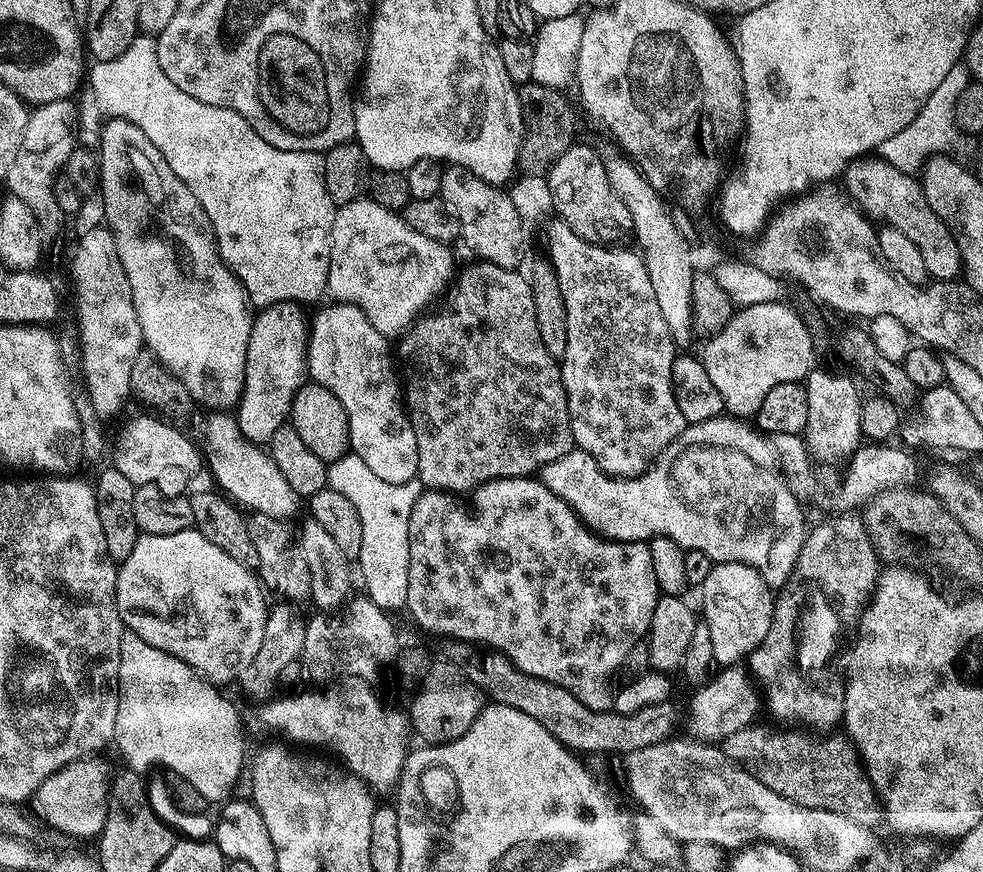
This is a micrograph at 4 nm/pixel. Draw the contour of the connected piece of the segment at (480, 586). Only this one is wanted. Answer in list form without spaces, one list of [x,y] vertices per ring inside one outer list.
[[[512,476],[508,480],[489,480],[488,483],[480,485],[471,493],[470,499],[472,501],[467,504],[467,499],[461,498],[459,495],[450,492],[441,492],[439,490],[424,490],[421,491],[419,498],[414,502],[414,510],[410,510],[410,574],[408,575],[408,589],[406,590],[406,598],[408,599],[406,605],[406,612],[409,612],[422,627],[430,632],[438,632],[442,638],[455,638],[457,641],[466,641],[470,644],[477,644],[482,642],[493,651],[504,653],[505,656],[511,658],[514,666],[518,666],[518,670],[522,670],[526,674],[534,674],[534,678],[542,678],[546,682],[554,682],[554,686],[562,686],[562,690],[570,690],[570,694],[574,694],[574,698],[578,698],[578,702],[582,702],[582,706],[590,706],[590,710],[595,712],[610,712],[614,708],[614,687],[612,688],[612,675],[619,673],[624,667],[624,659],[630,650],[634,650],[634,646],[639,640],[645,639],[649,635],[649,628],[651,626],[651,618],[654,615],[655,604],[661,598],[660,587],[654,578],[654,562],[650,562],[650,550],[647,543],[638,540],[625,540],[623,542],[618,540],[609,540],[601,538],[595,532],[585,528],[584,523],[581,522],[576,513],[572,511],[571,506],[566,502],[562,502],[562,498],[558,498],[558,494],[550,491],[546,485],[540,483],[539,479],[529,478],[526,476]]]

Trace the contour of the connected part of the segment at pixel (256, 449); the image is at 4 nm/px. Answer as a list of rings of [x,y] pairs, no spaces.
[[[224,412],[219,416],[220,422],[214,423],[208,430],[208,446],[204,448],[208,470],[210,468],[218,482],[217,487],[237,505],[249,511],[267,514],[279,520],[293,519],[300,497],[287,485],[286,478],[274,464],[271,455],[261,445],[246,440],[233,415]]]

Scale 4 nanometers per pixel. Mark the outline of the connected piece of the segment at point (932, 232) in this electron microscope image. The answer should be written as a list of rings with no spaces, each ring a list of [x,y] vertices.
[[[869,154],[851,161],[845,167],[842,184],[865,216],[876,222],[881,220],[881,225],[901,231],[918,246],[933,281],[954,280],[961,275],[962,265],[956,239],[942,218],[930,210],[930,202],[926,202],[921,181],[915,175],[890,166],[890,162],[880,159],[879,155]]]

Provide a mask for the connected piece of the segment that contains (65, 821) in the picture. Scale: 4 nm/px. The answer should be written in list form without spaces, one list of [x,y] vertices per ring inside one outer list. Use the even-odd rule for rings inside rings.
[[[81,757],[72,763],[68,763],[65,768],[60,768],[50,776],[39,788],[36,800],[42,806],[42,814],[49,824],[60,832],[70,836],[80,836],[82,838],[97,837],[103,831],[105,818],[108,813],[109,786],[111,784],[112,769],[102,760],[101,757]]]

